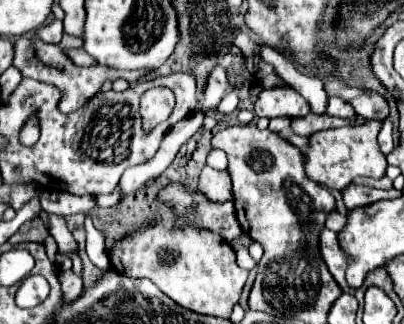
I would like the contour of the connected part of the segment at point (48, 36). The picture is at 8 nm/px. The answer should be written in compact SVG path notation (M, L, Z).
M53 20L51 24L43 26L41 30L37 30L37 38L49 42L49 44L59 44L63 38L63 22L61 20Z

